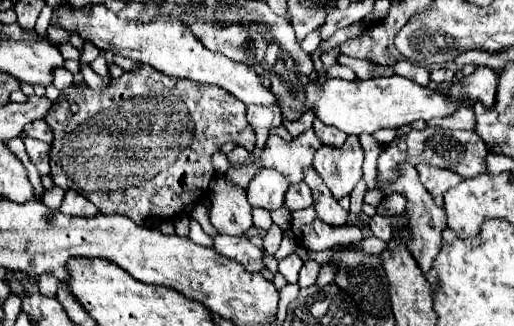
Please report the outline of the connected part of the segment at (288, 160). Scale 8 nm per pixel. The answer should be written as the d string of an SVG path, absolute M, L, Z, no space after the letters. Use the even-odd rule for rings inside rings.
M313 127L291 141L283 141L281 137L271 135L267 139L265 151L261 153L259 165L281 171L291 183L301 183L305 179L303 171L313 167L313 155L321 147L323 143L317 139Z

